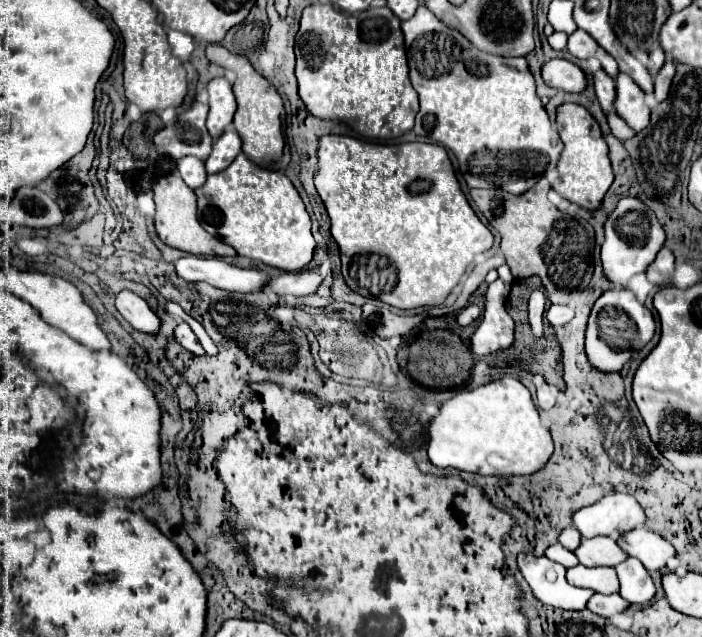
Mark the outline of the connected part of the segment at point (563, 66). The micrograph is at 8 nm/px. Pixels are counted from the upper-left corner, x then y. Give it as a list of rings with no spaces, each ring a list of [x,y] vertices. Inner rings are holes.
[[[564,58],[548,60],[542,68],[542,78],[548,86],[564,92],[580,92],[586,86],[586,74],[574,62]]]

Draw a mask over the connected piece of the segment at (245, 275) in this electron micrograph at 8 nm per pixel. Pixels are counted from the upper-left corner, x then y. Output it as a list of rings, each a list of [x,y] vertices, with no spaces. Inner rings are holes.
[[[186,256],[176,260],[174,266],[176,274],[186,282],[208,282],[230,292],[256,292],[262,290],[268,280],[260,270],[244,270],[224,262],[222,258]]]

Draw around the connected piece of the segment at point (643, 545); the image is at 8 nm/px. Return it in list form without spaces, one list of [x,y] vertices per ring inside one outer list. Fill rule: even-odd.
[[[634,528],[622,534],[618,538],[618,546],[622,546],[628,556],[638,558],[646,566],[646,570],[664,568],[668,558],[676,554],[670,542],[666,542],[660,534],[646,528]]]

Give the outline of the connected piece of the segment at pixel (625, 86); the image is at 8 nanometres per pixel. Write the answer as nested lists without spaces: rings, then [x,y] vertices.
[[[618,74],[618,78],[616,78],[616,104],[614,106],[616,106],[616,114],[634,132],[640,132],[648,126],[650,108],[644,102],[644,92],[626,74]]]

